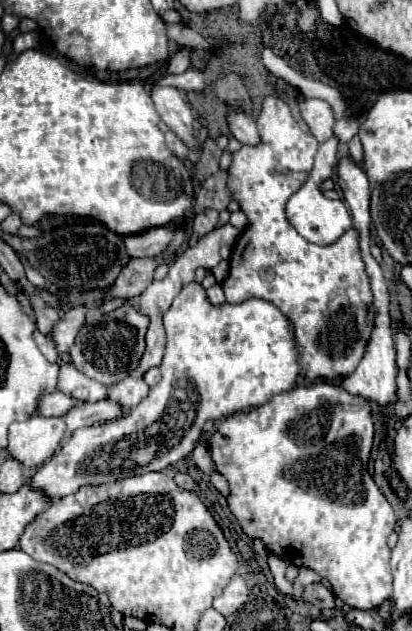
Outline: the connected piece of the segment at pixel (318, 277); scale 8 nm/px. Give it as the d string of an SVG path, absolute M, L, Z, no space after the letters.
M267 97L263 101L263 111L257 117L259 129L259 143L257 145L243 145L237 153L233 153L233 161L229 167L227 187L231 197L239 203L241 211L247 215L249 225L243 229L239 239L231 249L229 259L229 277L223 281L223 291L227 303L241 303L251 297L259 297L271 301L279 307L295 325L295 341L299 345L299 357L303 375L309 381L327 379L335 381L347 377L359 365L365 345L369 341L373 329L373 295L369 289L369 279L365 275L365 265L361 259L361 249L357 241L355 229L347 229L335 243L331 245L315 245L305 241L293 225L289 225L285 215L287 199L303 187L311 169L313 157L317 153L319 143L311 133L305 133L295 119L291 117L289 107L275 97Z

